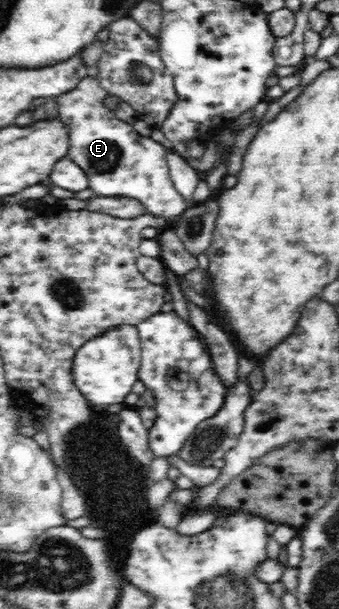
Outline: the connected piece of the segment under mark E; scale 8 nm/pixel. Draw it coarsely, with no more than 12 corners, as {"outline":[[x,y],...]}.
{"outline":[[97,77],[57,99],[69,157],[100,197],[174,222],[166,148],[118,120]]}

